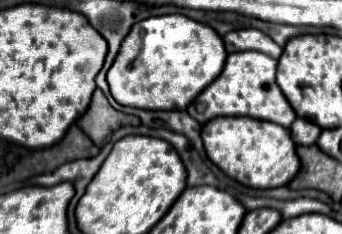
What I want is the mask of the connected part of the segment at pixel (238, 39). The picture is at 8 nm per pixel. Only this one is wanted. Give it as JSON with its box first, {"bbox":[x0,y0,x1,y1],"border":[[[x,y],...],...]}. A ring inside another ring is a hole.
{"bbox":[224,29,282,59],"border":[[[236,29],[236,31],[230,31],[230,33],[224,35],[224,45],[226,45],[228,53],[252,49],[252,51],[266,53],[266,55],[270,55],[274,59],[278,59],[280,53],[282,53],[282,47],[276,45],[266,33],[262,33],[258,29]]]}

